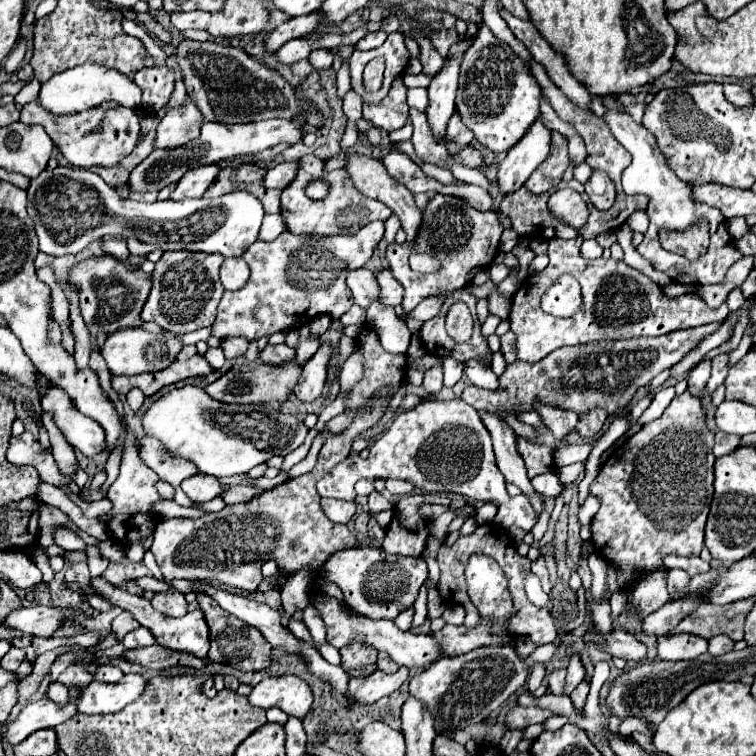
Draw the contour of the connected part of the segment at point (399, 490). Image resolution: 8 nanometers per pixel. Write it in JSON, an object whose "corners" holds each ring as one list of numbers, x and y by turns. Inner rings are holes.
{"corners":[[386,480,386,490,394,496,402,496,402,494,414,492,414,486,406,480]]}

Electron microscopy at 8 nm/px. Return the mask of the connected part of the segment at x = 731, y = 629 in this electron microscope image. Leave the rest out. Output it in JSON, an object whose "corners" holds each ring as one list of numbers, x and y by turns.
{"corners":[[736,600,724,606,718,604,702,604,696,612,686,616,678,628,674,628,670,634,688,632,702,638,712,638,718,634,726,634,732,640,744,640,744,620,746,612,752,608,754,600]]}

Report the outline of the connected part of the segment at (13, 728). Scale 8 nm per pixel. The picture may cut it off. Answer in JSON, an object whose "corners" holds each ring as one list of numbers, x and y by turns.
{"corners":[[70,686,68,688,68,704,60,706,48,698,44,700,36,700,36,702,30,702,22,708,20,716,8,726,6,734,4,734,4,740,8,740,10,744,20,744,28,734,40,730,40,728,54,728,66,720,70,720,78,708,78,696,82,694,82,688,80,686]]}

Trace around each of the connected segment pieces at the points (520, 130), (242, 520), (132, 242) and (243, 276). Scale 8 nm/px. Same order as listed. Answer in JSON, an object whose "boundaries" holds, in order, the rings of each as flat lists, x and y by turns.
{"boundaries":[[[480,22,480,30,476,34,476,40,466,52,462,60,462,76,460,76,460,88,458,88,458,100,456,100,456,110,462,112,462,118,466,120,466,126,474,132,474,138,486,144,492,152,508,152,522,136,524,132,532,126,532,122,540,116,540,100,542,100,542,88,534,80,530,68,520,60,520,56,514,54,514,50,498,40,490,28]],[[380,402,372,408,372,412,356,418,350,428,342,434,330,436,318,456,318,462,312,472,292,478,272,490,262,492,250,502,226,506,220,512,210,512,202,518,168,518,158,524,154,532,154,542,150,552,158,558,188,558,188,562,158,562,162,576,166,582,176,578,188,580,218,580,226,586,242,588,242,590,258,590,260,584,260,568,270,558,276,558,278,566,286,574,294,574,300,568,320,572,326,558,342,548,356,546,356,534,342,524,334,524,326,520,320,510,320,496,316,492,316,482,326,476,338,462,346,460,350,454,354,438,378,422,378,418,386,410,386,402]],[[132,237,128,238,126,242,129,252,135,256,139,256,143,254,145,255,151,251,160,249,158,248,158,246,156,246,156,244,142,243,139,240,136,240,136,238,132,238]],[[226,258,220,268,220,280,226,290,240,290,250,276,248,264,244,258]]]}

